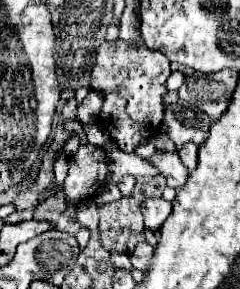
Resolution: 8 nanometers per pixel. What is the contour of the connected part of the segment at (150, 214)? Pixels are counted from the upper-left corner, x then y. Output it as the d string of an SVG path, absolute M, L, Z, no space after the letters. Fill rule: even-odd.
M160 197L160 199L146 199L146 201L142 203L144 225L146 225L150 231L158 231L170 213L172 213L172 203L168 203L168 201L162 199L162 197Z

